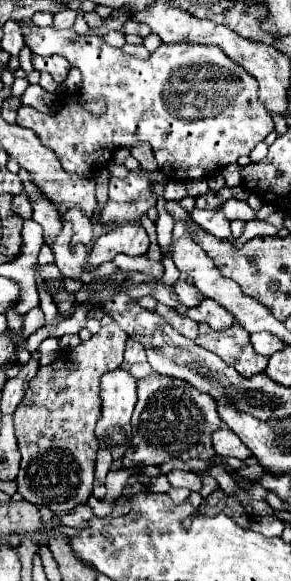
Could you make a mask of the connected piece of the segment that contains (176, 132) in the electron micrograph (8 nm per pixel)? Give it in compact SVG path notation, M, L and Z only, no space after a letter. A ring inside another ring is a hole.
M20 23L20 31L26 39L26 45L36 55L62 55L82 73L82 89L74 95L62 97L66 103L58 103L52 113L42 113L34 107L22 105L16 118L16 124L34 131L40 141L56 153L64 171L68 173L94 175L94 165L96 169L108 165L116 149L150 143L156 163L168 179L188 181L192 177L208 177L214 171L236 163L238 157L250 155L250 151L274 129L272 115L258 101L256 79L250 77L240 65L232 63L232 59L228 59L218 47L160 45L148 59L136 59L124 55L122 49L110 47L102 37L78 35L74 29ZM100 99L106 101L106 111L102 115L86 109L90 101Z

